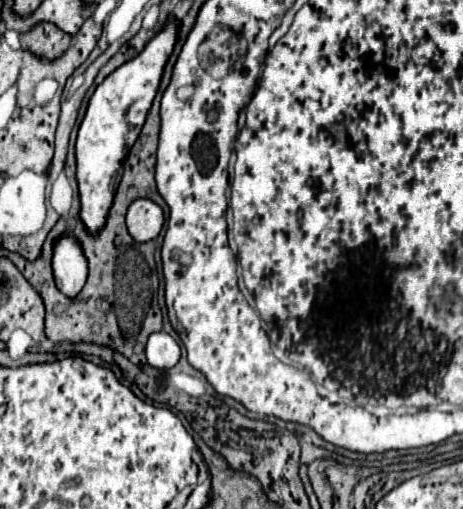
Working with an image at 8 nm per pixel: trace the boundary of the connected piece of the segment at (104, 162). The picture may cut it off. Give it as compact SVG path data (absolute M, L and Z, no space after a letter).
M168 18L162 30L144 46L144 50L136 58L116 68L110 76L106 76L90 98L76 138L76 178L80 188L80 220L86 232L92 236L96 236L106 226L108 212L122 178L124 160L146 122L146 114L158 92L164 66L174 52L180 24L180 20Z

